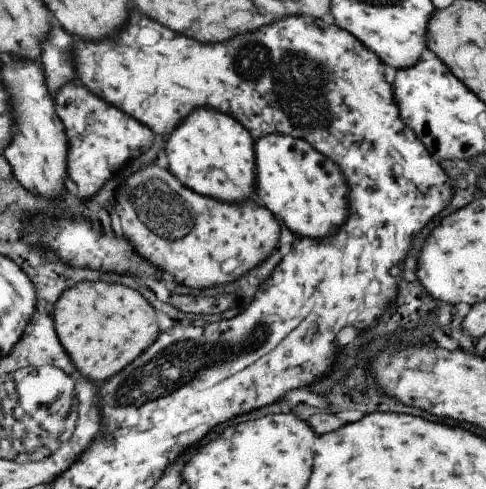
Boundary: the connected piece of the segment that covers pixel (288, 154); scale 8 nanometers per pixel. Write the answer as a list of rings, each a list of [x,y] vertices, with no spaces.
[[[267,134],[254,141],[254,198],[298,238],[327,238],[347,220],[347,182],[335,162],[310,144],[285,134]]]

